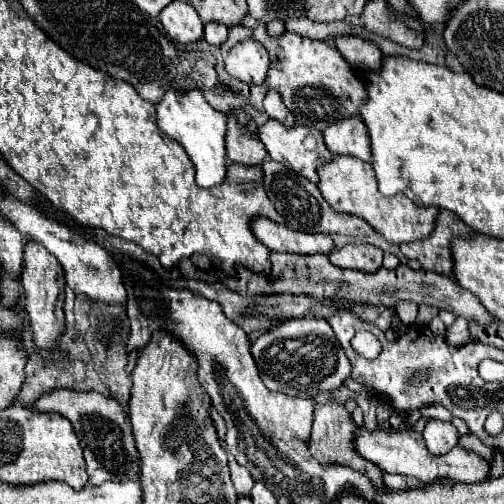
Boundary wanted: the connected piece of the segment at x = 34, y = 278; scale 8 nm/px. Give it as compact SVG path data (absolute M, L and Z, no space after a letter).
M26 242L24 246L24 268L20 274L24 288L24 306L30 316L30 328L34 344L38 348L54 348L64 332L64 274L60 262L36 242Z

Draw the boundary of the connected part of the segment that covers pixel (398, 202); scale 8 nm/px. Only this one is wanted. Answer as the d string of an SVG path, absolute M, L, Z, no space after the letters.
M334 156L330 162L322 164L318 168L318 188L324 196L324 200L338 212L354 214L362 220L366 220L376 232L380 232L388 242L402 244L402 242L414 242L418 238L426 238L434 230L434 220L438 216L438 210L434 206L418 206L410 202L404 194L394 194L386 198L380 194L374 168L370 162L362 162L360 158L350 156Z

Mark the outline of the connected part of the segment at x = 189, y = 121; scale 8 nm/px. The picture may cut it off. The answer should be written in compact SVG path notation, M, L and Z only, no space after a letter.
M168 90L162 102L156 106L158 110L158 128L162 134L178 140L188 158L192 160L196 168L196 182L204 188L216 186L226 180L226 166L230 164L230 158L226 158L226 116L204 100L204 96L198 90L188 92L174 92Z

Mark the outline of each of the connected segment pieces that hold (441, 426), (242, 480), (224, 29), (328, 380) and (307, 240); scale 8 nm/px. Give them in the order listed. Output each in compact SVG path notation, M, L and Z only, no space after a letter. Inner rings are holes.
M428 420L422 436L424 436L428 450L436 456L442 456L442 454L450 452L454 446L458 446L458 430L452 422Z
M228 456L228 462L230 462L230 472L232 472L232 482L234 482L236 492L240 496L250 496L250 490L254 486L250 472L244 466L240 466L232 456Z
M218 22L204 24L204 38L212 46L222 46L226 42L226 38L228 38L228 26L218 24Z
M292 318L282 322L270 334L262 334L252 344L252 356L268 390L284 392L288 396L312 398L320 392L330 392L342 386L350 376L350 362L334 338L334 330L324 318ZM264 358L264 372L262 372Z
M254 218L250 224L252 234L270 250L292 254L330 254L334 242L328 234L306 234L290 230L270 218Z

